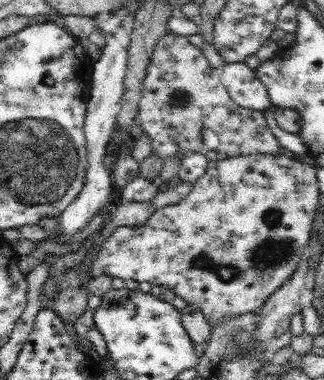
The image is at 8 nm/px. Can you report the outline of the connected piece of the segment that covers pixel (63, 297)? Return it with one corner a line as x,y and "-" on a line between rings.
82,285
64,287
51,301
51,308
65,322
74,325
75,321
85,313
88,308
87,299
89,290

